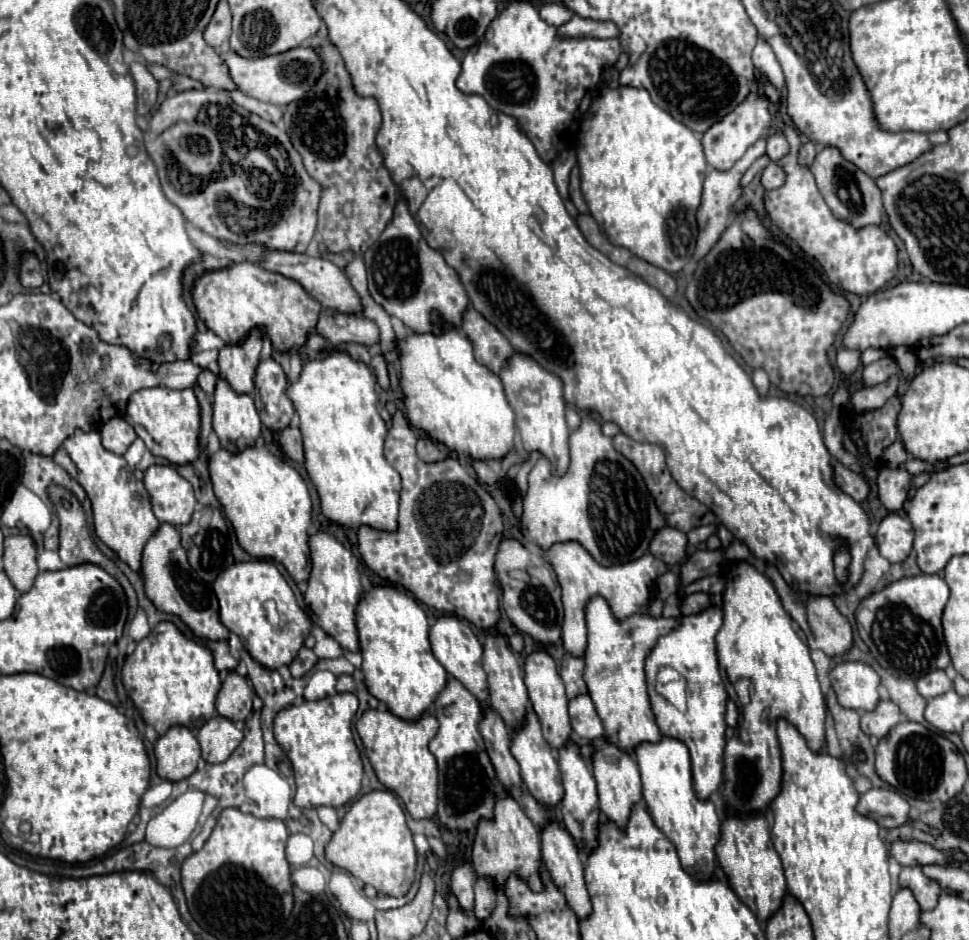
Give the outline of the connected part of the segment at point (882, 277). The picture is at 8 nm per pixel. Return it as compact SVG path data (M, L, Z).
M780 114L776 116L778 116L784 136L788 138L790 152L782 160L778 160L778 164L786 172L784 186L770 190L764 196L764 206L772 222L778 224L780 230L786 232L792 240L796 240L796 244L806 254L814 256L824 266L828 278L836 282L840 288L844 288L846 292L852 292L858 296L868 296L868 294L878 292L880 288L884 288L888 280L894 278L898 270L898 256L896 256L894 240L880 226L868 226L868 230L858 232L846 222L832 218L832 212L828 210L820 190L816 188L812 172L796 162L796 156L802 144L798 138L798 132L792 126L782 124Z

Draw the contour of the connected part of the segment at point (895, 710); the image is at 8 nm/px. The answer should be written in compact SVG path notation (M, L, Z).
M880 700L876 710L862 714L862 730L868 736L884 738L900 722L900 708L890 700Z

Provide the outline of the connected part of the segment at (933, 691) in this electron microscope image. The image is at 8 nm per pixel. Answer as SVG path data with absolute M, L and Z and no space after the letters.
M934 670L934 672L926 674L926 676L922 676L916 682L916 688L918 688L920 696L936 698L938 694L944 694L944 692L952 690L952 680L946 676L944 670Z

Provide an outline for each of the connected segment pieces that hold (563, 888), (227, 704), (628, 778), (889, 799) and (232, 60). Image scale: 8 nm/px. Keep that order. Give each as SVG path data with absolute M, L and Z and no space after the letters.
M550 824L548 828L542 830L542 862L544 862L546 870L550 872L552 882L566 896L566 902L574 910L578 920L586 920L592 912L592 902L590 902L586 882L584 882L584 864L578 856L578 848L576 848L572 836L558 824Z
M232 672L226 676L226 680L218 692L216 710L220 716L224 716L232 722L246 720L252 712L252 696L254 696L254 690L246 682L246 678Z
M604 738L600 740L592 740L598 748L598 752L592 756L592 772L598 784L598 796L600 796L600 812L604 814L604 818L612 824L616 824L618 828L626 828L632 808L636 804L642 802L642 782L640 782L640 772L638 772L638 764L634 762L632 756L620 752L616 746L608 744Z
M870 788L860 796L856 810L866 818L876 820L884 828L896 828L908 820L910 806L890 788Z
M306 46L292 48L292 50L288 50L284 54L276 54L272 58L250 60L250 58L240 58L238 54L232 54L230 50L226 54L222 54L222 58L226 60L234 82L240 86L240 90L244 94L270 102L270 104L278 104L278 106L286 106L292 100L304 98L304 94L320 80L322 72L324 72L320 54L314 48L306 48Z

